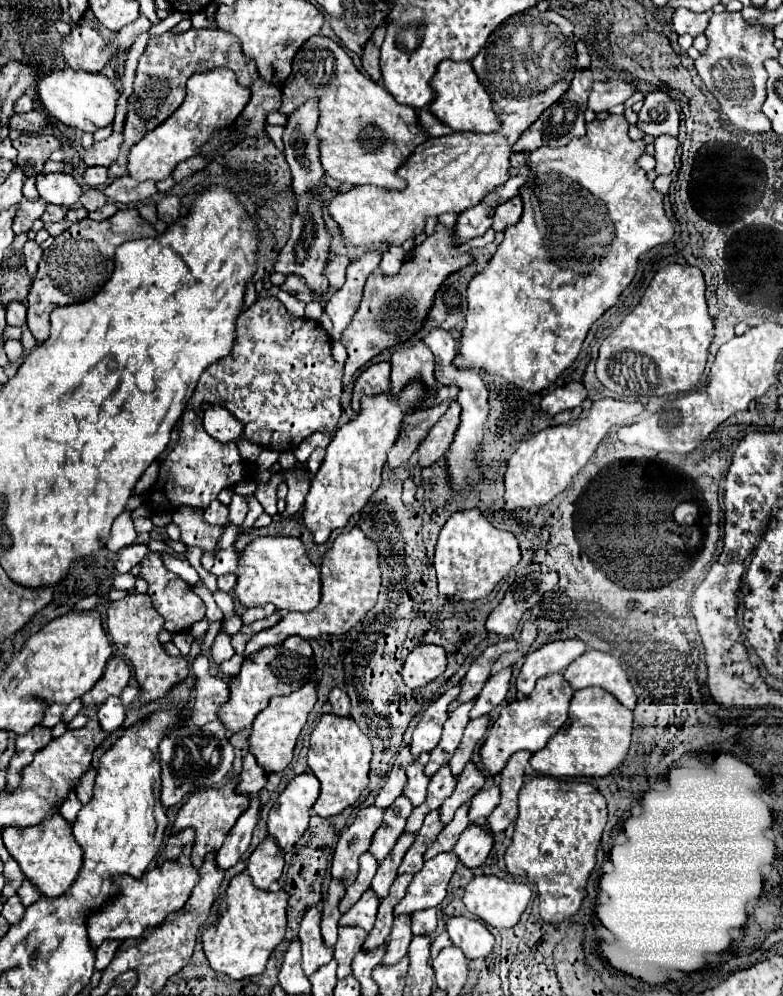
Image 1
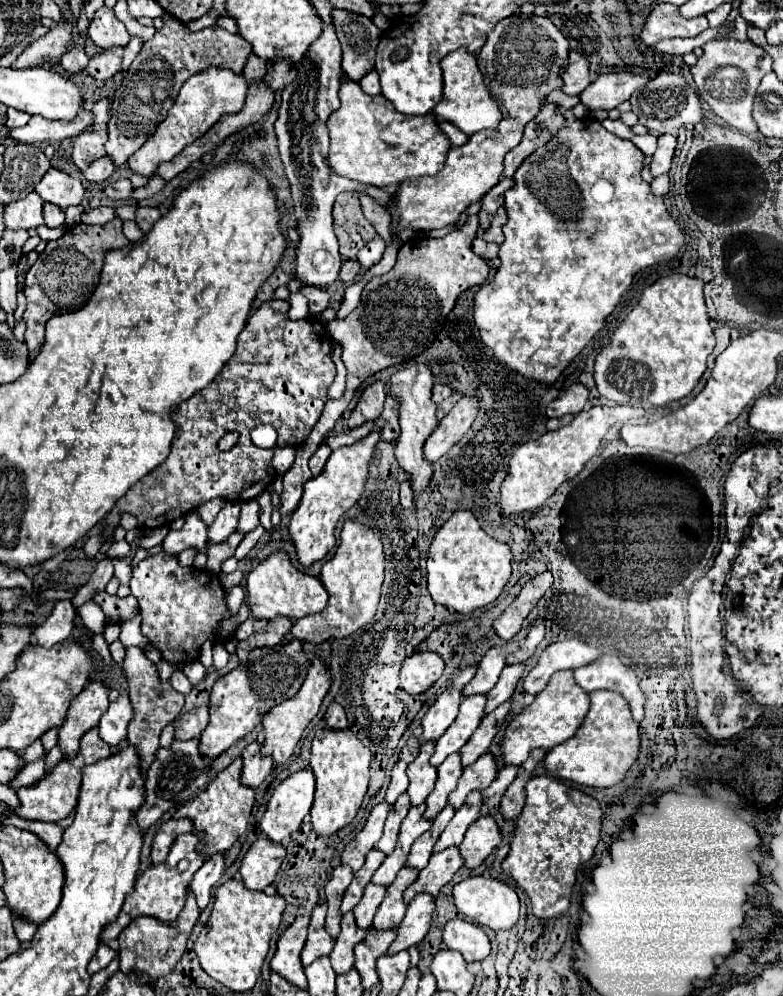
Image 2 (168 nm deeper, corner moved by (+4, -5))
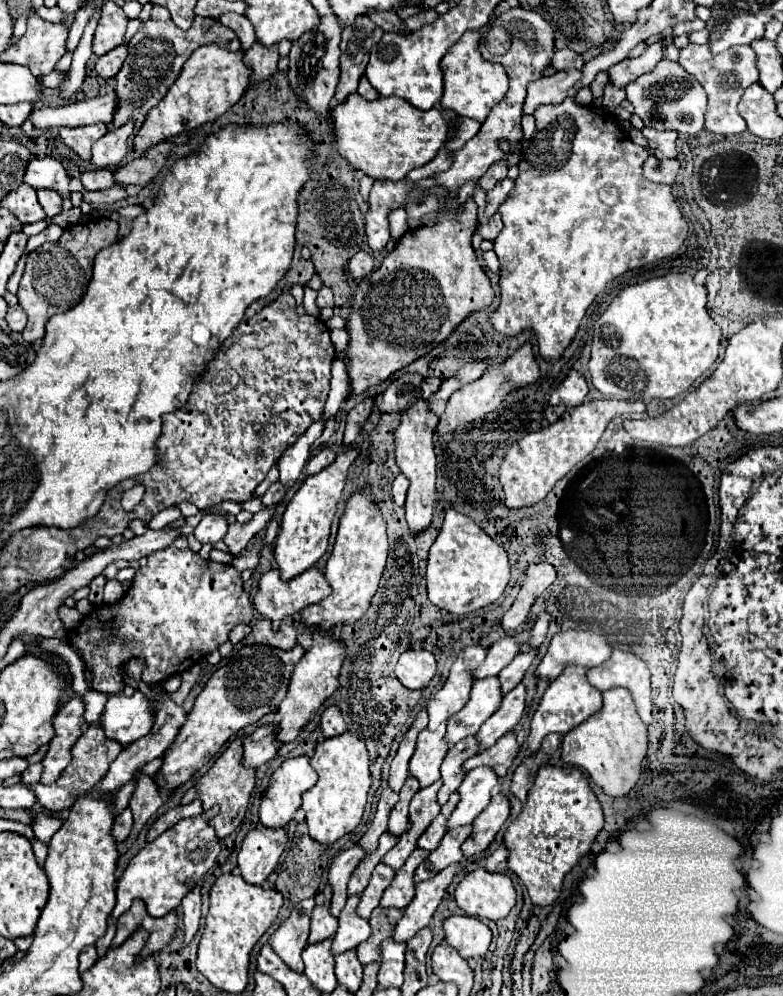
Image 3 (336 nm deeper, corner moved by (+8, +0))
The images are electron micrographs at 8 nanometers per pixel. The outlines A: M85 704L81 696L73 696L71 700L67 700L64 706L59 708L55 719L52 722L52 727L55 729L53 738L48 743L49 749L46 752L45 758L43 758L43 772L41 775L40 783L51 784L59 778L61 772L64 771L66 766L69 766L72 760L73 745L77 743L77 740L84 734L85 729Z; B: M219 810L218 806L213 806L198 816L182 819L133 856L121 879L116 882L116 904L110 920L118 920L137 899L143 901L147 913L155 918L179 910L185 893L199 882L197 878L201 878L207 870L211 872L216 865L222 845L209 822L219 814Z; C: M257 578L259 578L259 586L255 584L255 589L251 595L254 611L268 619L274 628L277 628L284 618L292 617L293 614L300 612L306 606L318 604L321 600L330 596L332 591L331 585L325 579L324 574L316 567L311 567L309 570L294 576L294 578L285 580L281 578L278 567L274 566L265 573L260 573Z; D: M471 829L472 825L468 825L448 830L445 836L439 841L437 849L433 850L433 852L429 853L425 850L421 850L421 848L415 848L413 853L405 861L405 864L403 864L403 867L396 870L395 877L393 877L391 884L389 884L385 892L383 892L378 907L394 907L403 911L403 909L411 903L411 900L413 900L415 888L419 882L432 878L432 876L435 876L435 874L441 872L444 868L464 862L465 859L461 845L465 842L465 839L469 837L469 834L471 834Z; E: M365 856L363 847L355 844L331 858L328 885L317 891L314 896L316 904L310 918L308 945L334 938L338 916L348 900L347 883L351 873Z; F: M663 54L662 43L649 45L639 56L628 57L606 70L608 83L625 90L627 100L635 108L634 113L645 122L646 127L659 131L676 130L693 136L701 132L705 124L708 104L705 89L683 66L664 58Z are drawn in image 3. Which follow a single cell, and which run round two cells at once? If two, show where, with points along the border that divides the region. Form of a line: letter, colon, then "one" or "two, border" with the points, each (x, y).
A: one
B: one
C: one
D: two, border (429, 853), (414, 870), (413, 882), (415, 885)
E: two, border (328, 884), (331, 891), (329, 912), (337, 917)
F: two, border (663, 57), (649, 71), (636, 77), (624, 89)

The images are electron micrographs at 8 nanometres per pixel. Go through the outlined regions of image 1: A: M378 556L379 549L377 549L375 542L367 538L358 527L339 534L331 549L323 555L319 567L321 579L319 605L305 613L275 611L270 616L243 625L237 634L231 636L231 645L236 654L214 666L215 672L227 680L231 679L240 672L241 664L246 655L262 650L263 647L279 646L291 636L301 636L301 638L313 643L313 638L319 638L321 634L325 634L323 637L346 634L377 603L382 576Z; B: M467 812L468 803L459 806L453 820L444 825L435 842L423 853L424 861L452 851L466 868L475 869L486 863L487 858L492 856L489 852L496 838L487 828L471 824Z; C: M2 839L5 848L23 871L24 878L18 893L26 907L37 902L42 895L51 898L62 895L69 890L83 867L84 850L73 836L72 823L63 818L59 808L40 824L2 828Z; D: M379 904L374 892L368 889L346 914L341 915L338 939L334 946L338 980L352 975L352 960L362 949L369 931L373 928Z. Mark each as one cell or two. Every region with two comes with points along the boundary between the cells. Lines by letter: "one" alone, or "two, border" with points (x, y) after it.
A: two, border (283, 612), (273, 625), (255, 633), (246, 642), (241, 653), (236, 653)
B: two, border (470, 823), (458, 836), (452, 850)
C: two, border (24, 877), (34, 885), (42, 894)
D: two, border (339, 927), (345, 925), (357, 926), (367, 933)

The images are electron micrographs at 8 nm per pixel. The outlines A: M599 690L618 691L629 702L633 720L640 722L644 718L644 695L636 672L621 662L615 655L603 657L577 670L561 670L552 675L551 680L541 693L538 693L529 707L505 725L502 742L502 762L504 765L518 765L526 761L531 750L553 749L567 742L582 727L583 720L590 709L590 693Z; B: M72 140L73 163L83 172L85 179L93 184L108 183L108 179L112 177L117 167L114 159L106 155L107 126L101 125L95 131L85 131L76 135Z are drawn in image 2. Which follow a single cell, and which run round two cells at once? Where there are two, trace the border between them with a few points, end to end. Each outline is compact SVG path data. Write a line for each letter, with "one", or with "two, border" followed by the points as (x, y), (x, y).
A: two, border (574, 670), (574, 680), (589, 693)
B: two, border (105, 153), (103, 156), (92, 161), (84, 172)

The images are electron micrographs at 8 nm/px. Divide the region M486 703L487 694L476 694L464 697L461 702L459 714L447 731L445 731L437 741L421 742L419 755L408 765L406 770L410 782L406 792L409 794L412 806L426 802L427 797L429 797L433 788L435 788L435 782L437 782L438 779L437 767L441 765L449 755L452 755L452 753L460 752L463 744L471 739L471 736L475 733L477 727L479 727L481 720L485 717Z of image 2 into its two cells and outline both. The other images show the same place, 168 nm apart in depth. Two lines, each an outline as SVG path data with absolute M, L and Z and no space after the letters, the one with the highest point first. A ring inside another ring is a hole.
M476 694L463 698L455 721L436 741L435 752L430 759L433 766L438 767L449 755L460 752L463 744L471 739L485 717L486 703L487 694Z
M424 741L420 744L420 753L407 767L410 785L407 788L412 806L426 802L435 788L438 779L437 767L431 764L431 756L435 752L436 741Z

